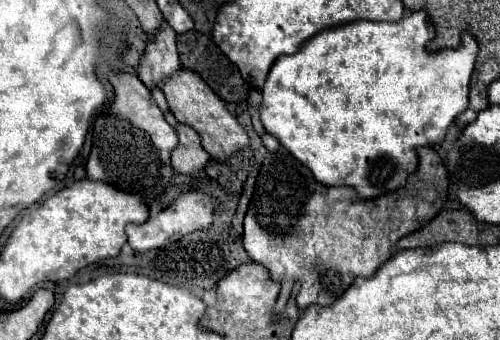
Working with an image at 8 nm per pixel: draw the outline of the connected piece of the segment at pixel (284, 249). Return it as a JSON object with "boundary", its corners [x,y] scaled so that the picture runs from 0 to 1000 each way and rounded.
{"boundary":[[[568,432],[552,450],[536,450],[524,474],[508,574],[488,644],[488,732],[504,768],[540,797],[540,821],[564,838],[572,832],[576,844],[588,826],[604,832],[604,856],[596,868],[600,909],[612,909],[624,891],[644,903],[664,897],[672,874],[700,844],[708,815],[744,815],[748,797],[788,744],[788,715],[800,697],[852,662],[884,615],[896,574],[892,491],[864,432],[840,432],[836,468],[836,497],[816,521],[808,550],[740,591],[708,591],[704,579],[712,579],[712,568],[704,550],[652,550],[636,538],[624,509]]]}

